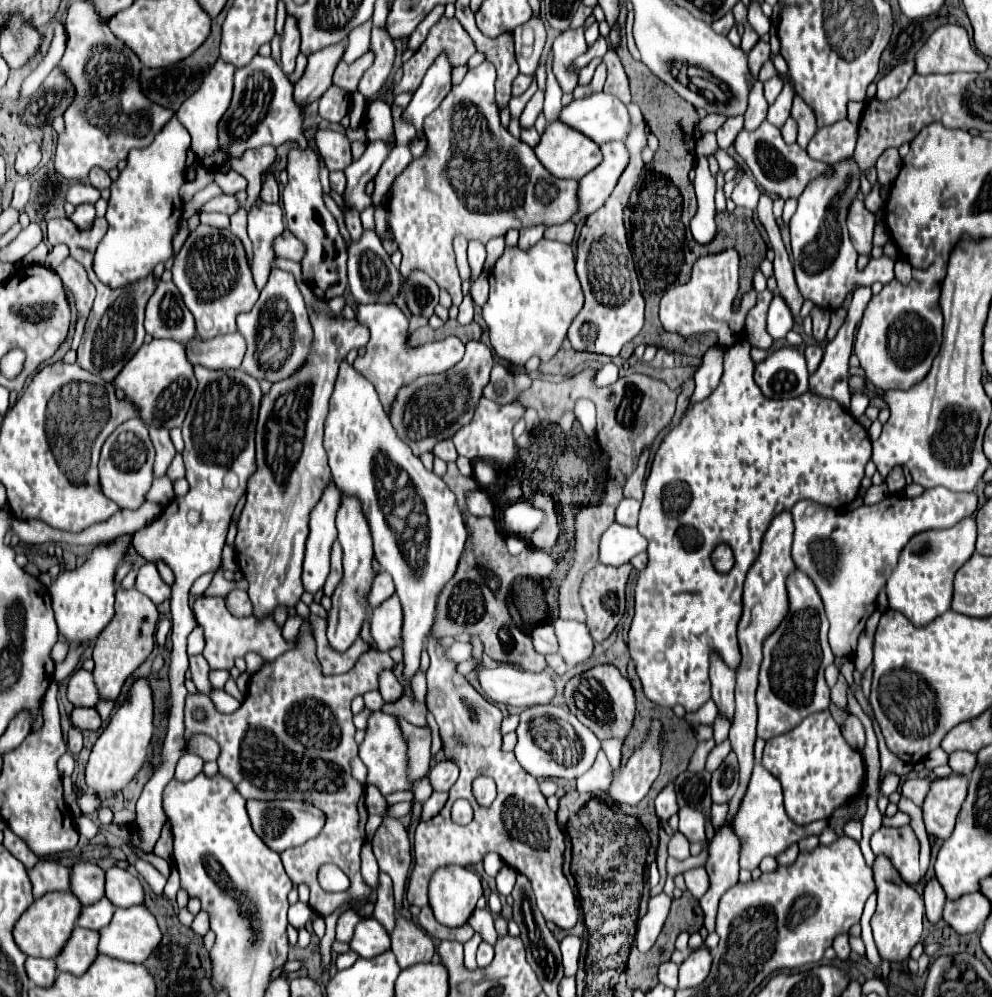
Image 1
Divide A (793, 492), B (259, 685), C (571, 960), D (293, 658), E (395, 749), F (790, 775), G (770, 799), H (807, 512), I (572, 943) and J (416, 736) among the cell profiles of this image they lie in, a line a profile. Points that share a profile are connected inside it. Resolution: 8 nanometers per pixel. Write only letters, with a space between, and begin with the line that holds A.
A
B D
C I
E
F
G
H
J

